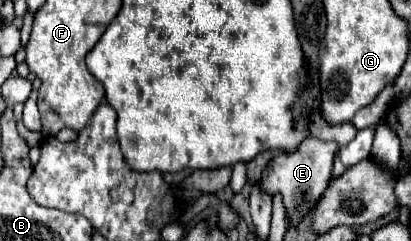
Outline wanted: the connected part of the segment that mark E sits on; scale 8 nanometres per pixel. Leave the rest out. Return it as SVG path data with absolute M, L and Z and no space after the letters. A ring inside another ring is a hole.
M311 136L305 138L295 152L281 152L279 150L273 154L271 162L267 164L267 168L261 176L261 186L271 196L277 192L283 194L287 218L291 222L297 222L299 218L309 218L309 210L313 210L313 206L321 198L323 190L327 188L335 154L337 154L335 142L323 142L323 140L317 140Z

